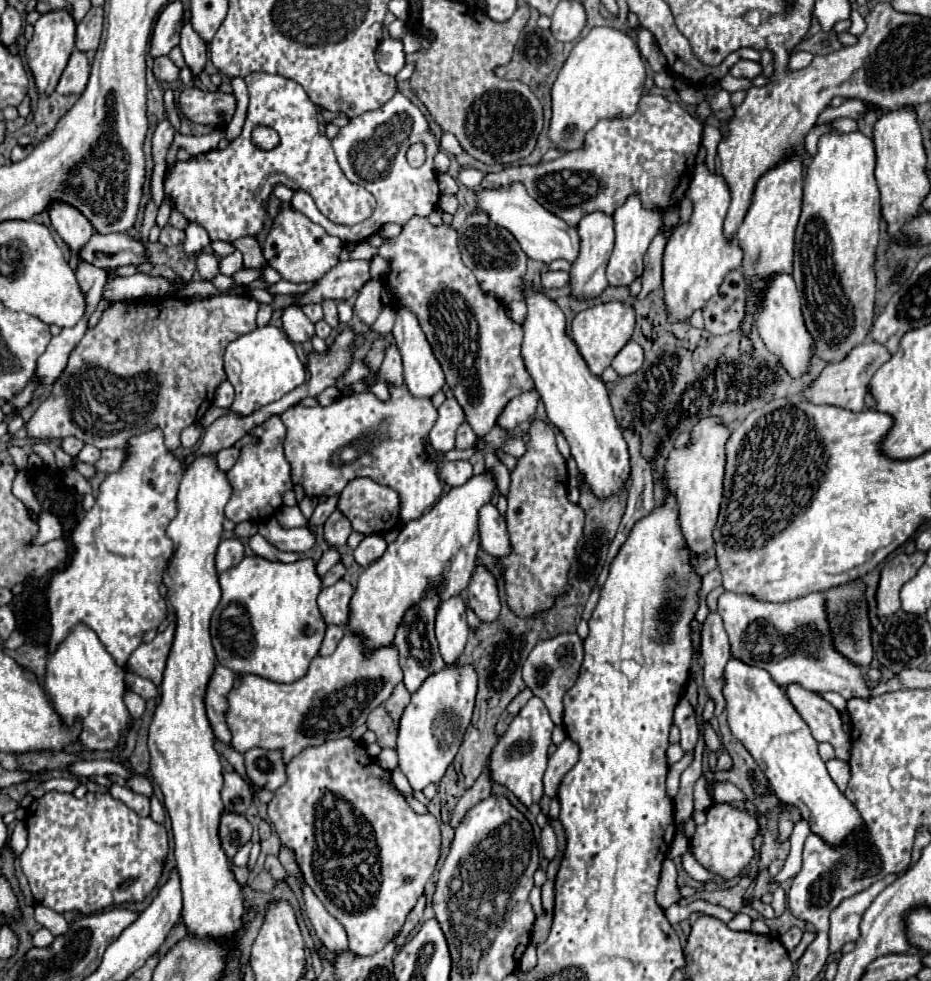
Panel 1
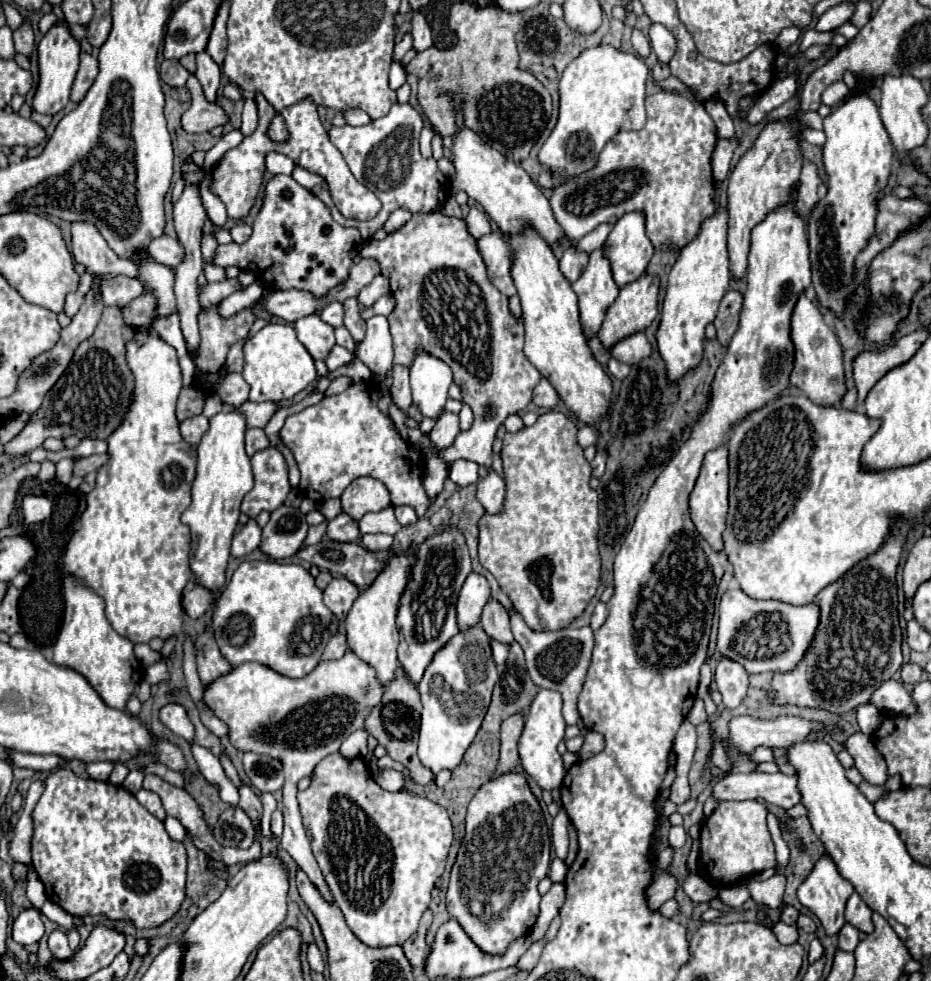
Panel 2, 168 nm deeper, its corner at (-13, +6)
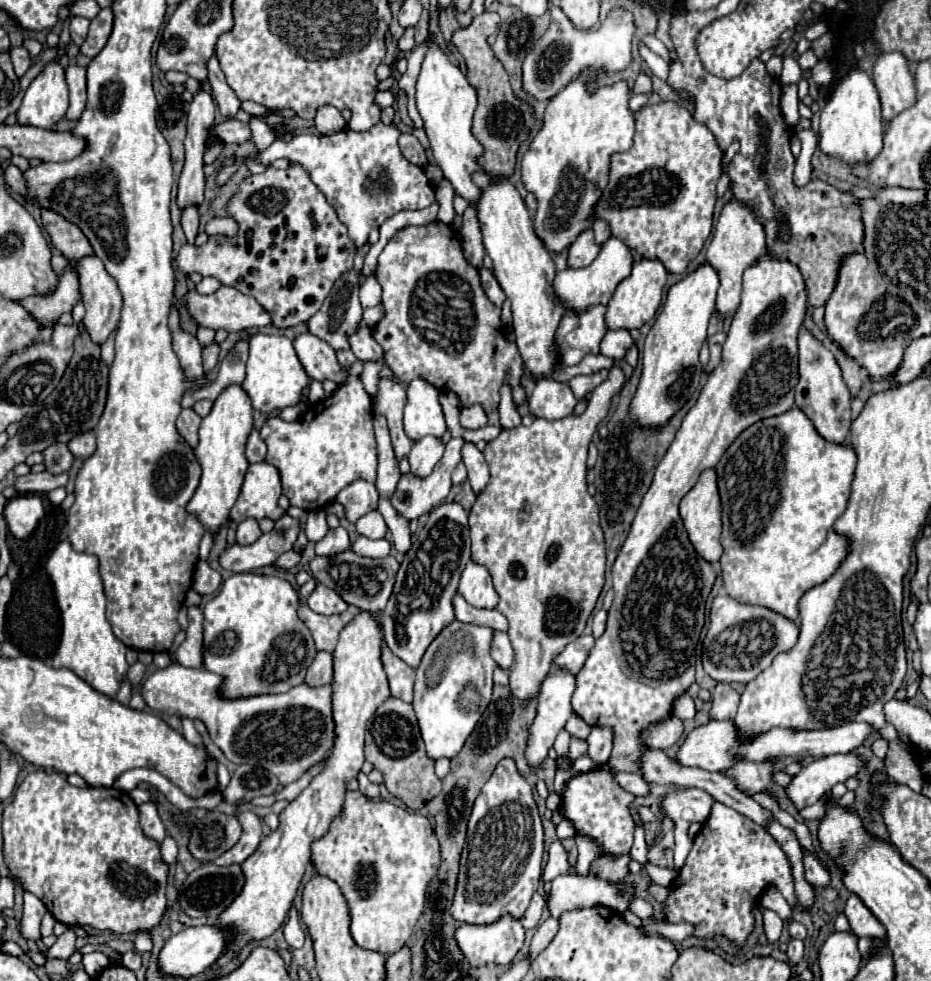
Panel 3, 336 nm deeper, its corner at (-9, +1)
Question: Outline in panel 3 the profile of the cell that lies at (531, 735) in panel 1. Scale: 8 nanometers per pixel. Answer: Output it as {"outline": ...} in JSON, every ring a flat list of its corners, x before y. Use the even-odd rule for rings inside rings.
{"outline":[[554,667,552,673,544,679,544,685,542,685,540,697,538,697,538,715,530,727,530,743,526,749,526,759,532,767,538,767,548,757,548,749,554,745,558,731,566,725,566,721,574,713,572,705,570,705,570,697,574,693,574,689,576,689,576,675,570,673,568,669]]}

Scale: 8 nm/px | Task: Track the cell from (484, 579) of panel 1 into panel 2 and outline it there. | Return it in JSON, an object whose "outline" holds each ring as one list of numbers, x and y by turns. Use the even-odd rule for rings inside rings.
{"outline":[[488,600,480,618,480,624,484,628,484,632,494,638,500,640,504,644,510,644,514,640,512,632,510,632,510,616,508,610,498,602,498,600]]}

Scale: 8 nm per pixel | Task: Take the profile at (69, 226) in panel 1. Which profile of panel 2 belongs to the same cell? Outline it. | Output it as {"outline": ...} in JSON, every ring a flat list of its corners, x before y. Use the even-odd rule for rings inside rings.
{"outline":[[72,222,72,256,76,262,84,264,90,274,100,274,104,278,112,276,138,276,138,266,132,260,120,258,106,240,100,236,92,222]]}

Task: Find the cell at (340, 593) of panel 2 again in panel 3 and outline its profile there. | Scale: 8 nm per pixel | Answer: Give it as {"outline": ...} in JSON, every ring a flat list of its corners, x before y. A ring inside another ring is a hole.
{"outline":[[322,583,316,585,312,595,306,599,306,605,320,615,336,615,348,607,336,591,332,591,330,587,326,587]]}

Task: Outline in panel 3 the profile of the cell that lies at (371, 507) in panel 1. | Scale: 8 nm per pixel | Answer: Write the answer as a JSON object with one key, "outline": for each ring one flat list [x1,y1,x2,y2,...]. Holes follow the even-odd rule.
{"outline":[[354,481,352,485,344,487,336,495,336,501,342,503,342,507,346,511,346,519,350,523,356,523,362,515,366,515,366,513,376,509,376,505,378,505,378,491,376,491,374,483]]}

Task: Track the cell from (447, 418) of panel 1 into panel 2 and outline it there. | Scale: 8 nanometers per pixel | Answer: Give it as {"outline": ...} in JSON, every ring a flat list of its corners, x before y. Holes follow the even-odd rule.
{"outline":[[446,410,438,418,436,426,430,430,430,440,434,442,434,448,442,450,442,448,448,448,450,444,454,444,458,434,460,434,460,418,458,418,458,414]]}

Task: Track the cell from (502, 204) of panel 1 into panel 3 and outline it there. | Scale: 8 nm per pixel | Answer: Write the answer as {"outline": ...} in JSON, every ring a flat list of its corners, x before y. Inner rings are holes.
{"outline":[[428,37,428,51,416,81,416,107,424,121,424,131,430,141,432,155,444,171,444,177,454,185,454,191,458,195,476,203,480,197,480,189,476,189,470,179,472,171,482,169,476,163,476,157,480,157,482,153,482,145,470,133,472,115,476,109,476,91,472,89,472,85,468,85,466,75,450,63,434,37]]}

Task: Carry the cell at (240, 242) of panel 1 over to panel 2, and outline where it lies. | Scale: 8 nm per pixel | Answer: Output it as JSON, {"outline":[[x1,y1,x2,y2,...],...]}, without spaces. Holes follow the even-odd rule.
{"outline":[[238,222,236,226,230,228,230,234,232,234,236,244,244,244,252,236,252,228,246,222]]}

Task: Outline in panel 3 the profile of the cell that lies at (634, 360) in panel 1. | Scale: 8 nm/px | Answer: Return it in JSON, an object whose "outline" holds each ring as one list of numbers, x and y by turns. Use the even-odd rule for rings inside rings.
{"outline":[[610,329,600,343,600,353,614,361,620,361,620,359,624,359,626,351,632,345,634,345,634,341,626,329]]}

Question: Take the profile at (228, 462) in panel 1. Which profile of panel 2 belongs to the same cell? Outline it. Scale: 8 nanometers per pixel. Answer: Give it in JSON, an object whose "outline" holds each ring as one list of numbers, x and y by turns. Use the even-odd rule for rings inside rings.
{"outline":[[260,428,246,430,246,454,248,456,254,456,258,450,264,450,268,446,270,446,270,442,268,442,264,430,260,430]]}

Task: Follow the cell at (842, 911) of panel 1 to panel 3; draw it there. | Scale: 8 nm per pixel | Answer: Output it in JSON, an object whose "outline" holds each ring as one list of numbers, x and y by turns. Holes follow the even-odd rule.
{"outline":[[852,895,848,899,844,913,850,921,852,933,856,933,858,937,882,937,886,933,884,925,874,917,874,913,862,903,858,895]]}

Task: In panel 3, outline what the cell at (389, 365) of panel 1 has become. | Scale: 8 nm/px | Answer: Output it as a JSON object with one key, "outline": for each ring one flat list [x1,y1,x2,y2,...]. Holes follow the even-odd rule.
{"outline":[[380,379,378,393,374,397,374,413,384,415,388,421,396,461,402,461,408,455,408,449,412,447,412,441,404,437,404,427,402,427,404,405,406,405,406,387,388,379]]}

